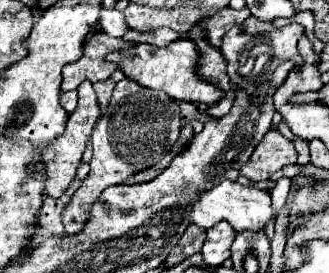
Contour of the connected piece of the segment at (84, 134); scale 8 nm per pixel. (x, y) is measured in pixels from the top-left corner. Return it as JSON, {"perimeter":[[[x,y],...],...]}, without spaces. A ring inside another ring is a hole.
{"perimeter":[[[86,81],[86,83],[82,83],[78,87],[78,105],[76,105],[74,113],[70,113],[70,117],[68,117],[68,125],[66,125],[64,135],[60,135],[46,151],[42,151],[40,161],[46,167],[46,175],[48,175],[46,191],[44,191],[46,195],[56,199],[56,197],[60,197],[68,189],[68,185],[72,183],[72,179],[76,175],[76,169],[78,169],[80,159],[82,159],[82,153],[84,153],[84,149],[86,149],[86,145],[90,141],[90,131],[92,131],[94,123],[98,121],[98,117],[100,117],[98,99],[96,99],[92,83]]]}

